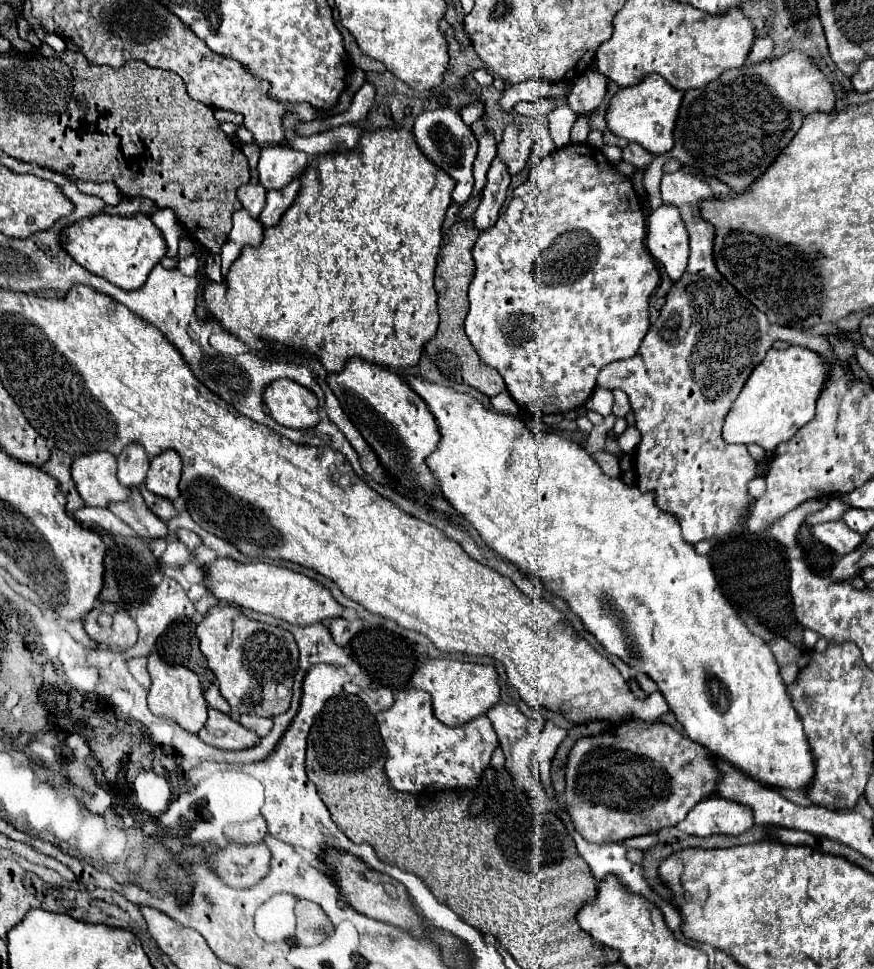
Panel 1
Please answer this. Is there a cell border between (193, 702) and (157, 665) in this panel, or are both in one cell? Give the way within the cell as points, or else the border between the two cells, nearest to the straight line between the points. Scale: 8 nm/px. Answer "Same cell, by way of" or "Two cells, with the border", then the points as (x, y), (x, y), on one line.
Same cell, by way of (189, 703), (167, 680)

